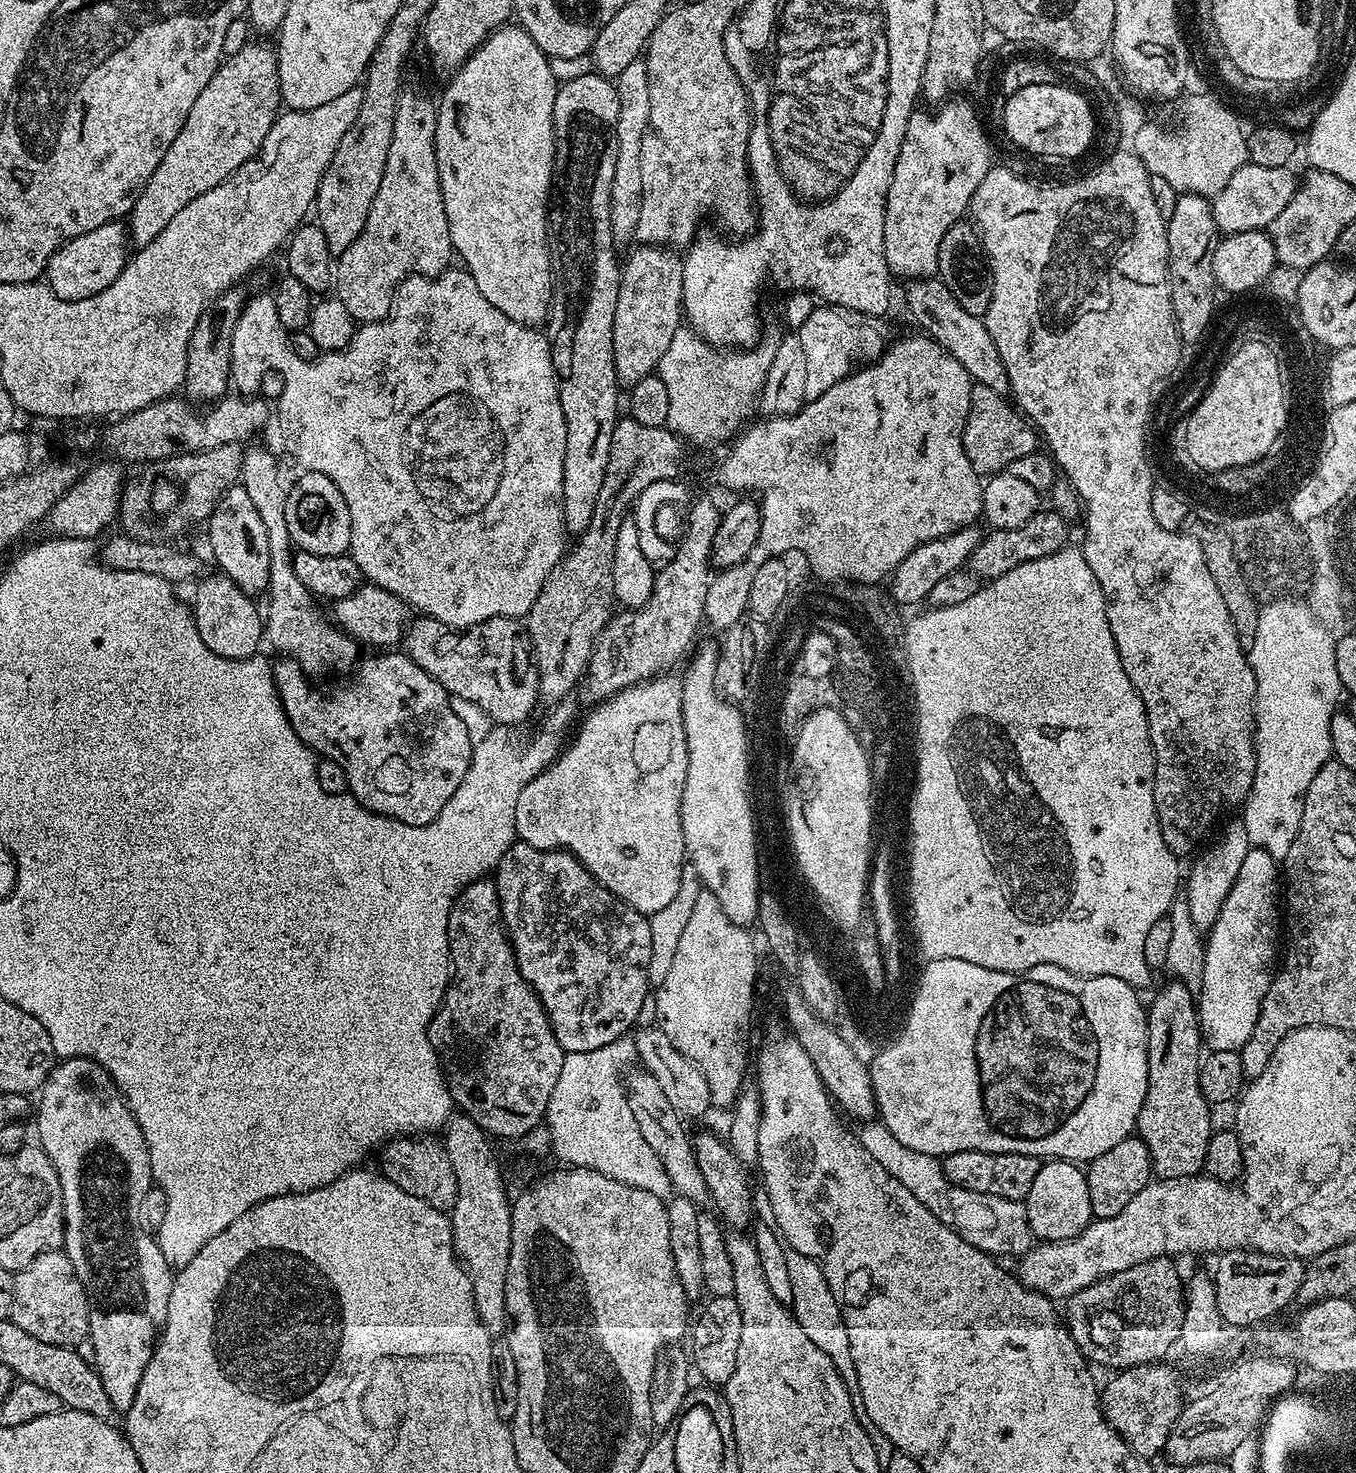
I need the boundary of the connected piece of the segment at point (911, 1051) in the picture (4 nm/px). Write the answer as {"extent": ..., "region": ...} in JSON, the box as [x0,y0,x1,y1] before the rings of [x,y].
{"extent":[871,959,1148,1162],"region":[[[960,959],[944,960],[944,964],[932,964],[924,972],[924,984],[916,995],[916,1008],[912,1008],[908,1028],[902,1030],[896,1044],[885,1043],[871,1057],[872,1089],[876,1099],[879,1123],[910,1150],[943,1158],[958,1150],[982,1150],[983,1152],[1009,1152],[1030,1154],[1054,1160],[1090,1162],[1110,1146],[1118,1146],[1127,1136],[1133,1135],[1136,1118],[1148,1085],[1148,1018],[1145,1005],[1140,1005],[1137,989],[1122,978],[1113,976],[1078,976],[1053,964],[1039,964],[1025,972],[999,972],[977,964],[960,964]]]}

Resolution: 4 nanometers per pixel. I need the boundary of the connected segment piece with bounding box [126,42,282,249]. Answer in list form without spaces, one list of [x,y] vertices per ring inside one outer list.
[[[249,42],[238,54],[227,57],[214,78],[206,82],[194,106],[190,106],[190,114],[182,130],[178,130],[178,138],[174,138],[170,150],[166,150],[162,162],[158,162],[154,174],[150,174],[132,203],[126,227],[134,237],[135,247],[142,249],[154,242],[182,206],[194,202],[206,194],[206,190],[214,190],[214,186],[234,174],[246,161],[256,159],[281,108],[278,62],[273,45]]]

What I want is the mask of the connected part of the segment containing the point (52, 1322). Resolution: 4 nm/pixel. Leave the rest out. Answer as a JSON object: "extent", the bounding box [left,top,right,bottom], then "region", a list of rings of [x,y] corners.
{"extent":[11,1250,90,1346],"region":[[[62,1250],[43,1252],[22,1271],[15,1273],[14,1302],[11,1321],[26,1334],[47,1344],[80,1346],[88,1336],[90,1305],[88,1295],[70,1262]]]}

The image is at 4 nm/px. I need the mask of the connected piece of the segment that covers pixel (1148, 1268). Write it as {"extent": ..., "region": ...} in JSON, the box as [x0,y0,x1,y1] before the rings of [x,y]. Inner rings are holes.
{"extent":[1066,1256,1186,1370],"region":[[[1156,1256],[1152,1260],[1146,1262],[1138,1262],[1134,1266],[1130,1266],[1126,1270],[1118,1270],[1109,1276],[1101,1276],[1090,1286],[1086,1286],[1082,1290],[1078,1290],[1072,1296],[1069,1296],[1066,1301],[1068,1307],[1068,1320],[1066,1316],[1066,1327],[1068,1333],[1074,1338],[1074,1342],[1079,1346],[1081,1354],[1084,1355],[1089,1361],[1092,1360],[1096,1364],[1101,1364],[1104,1368],[1112,1368],[1111,1370],[1123,1370],[1126,1368],[1133,1368],[1139,1364],[1154,1364],[1165,1359],[1164,1356],[1172,1348],[1172,1343],[1175,1345],[1180,1339],[1180,1327],[1184,1321],[1184,1301],[1186,1299],[1185,1289],[1182,1287],[1182,1280],[1180,1284],[1180,1276],[1176,1273],[1176,1268],[1171,1259],[1163,1256]]]}

